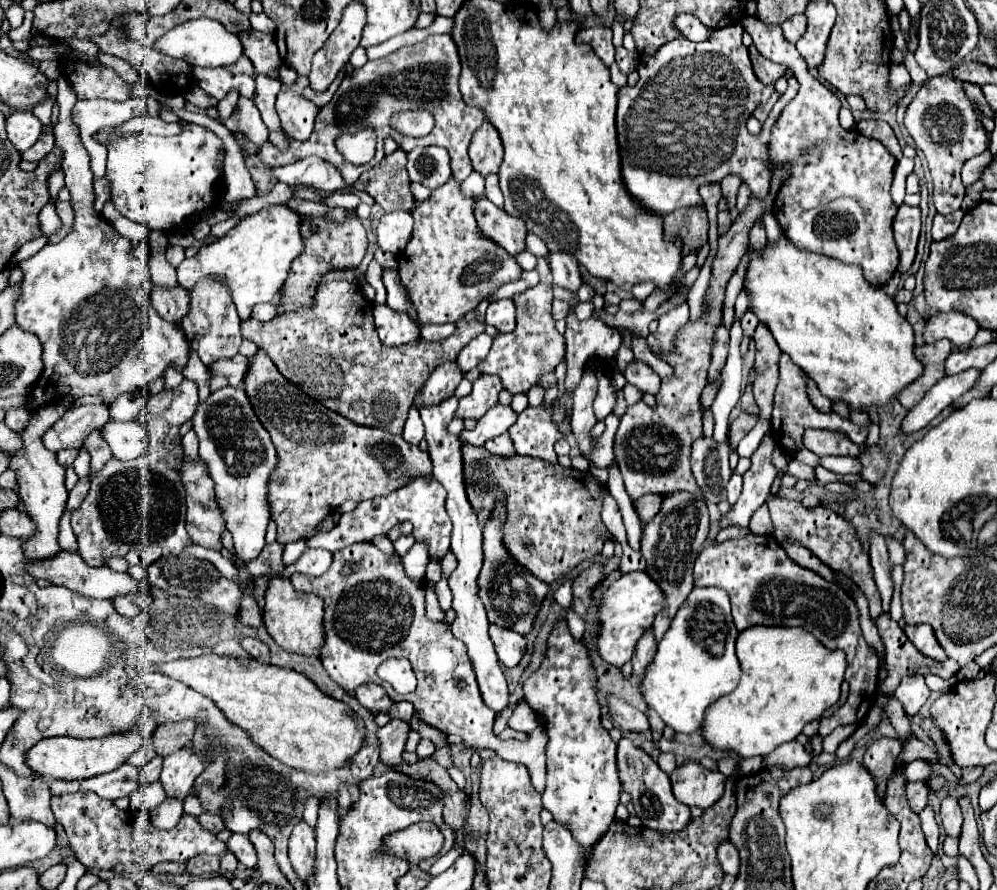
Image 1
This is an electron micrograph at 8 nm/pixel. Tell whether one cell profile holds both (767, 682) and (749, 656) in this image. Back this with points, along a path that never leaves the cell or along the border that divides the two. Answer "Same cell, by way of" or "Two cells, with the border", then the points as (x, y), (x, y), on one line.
Same cell, by way of (758, 670)

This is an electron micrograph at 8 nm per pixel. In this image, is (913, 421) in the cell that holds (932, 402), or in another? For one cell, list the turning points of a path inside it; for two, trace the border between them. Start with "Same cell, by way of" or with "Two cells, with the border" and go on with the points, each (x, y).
Same cell, by way of (923, 411)

